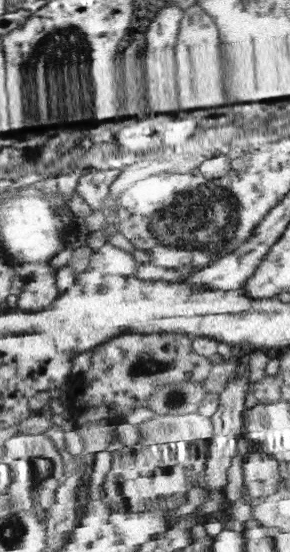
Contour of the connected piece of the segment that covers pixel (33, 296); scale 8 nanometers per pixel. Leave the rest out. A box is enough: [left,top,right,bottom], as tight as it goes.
[18,270,60,314]

